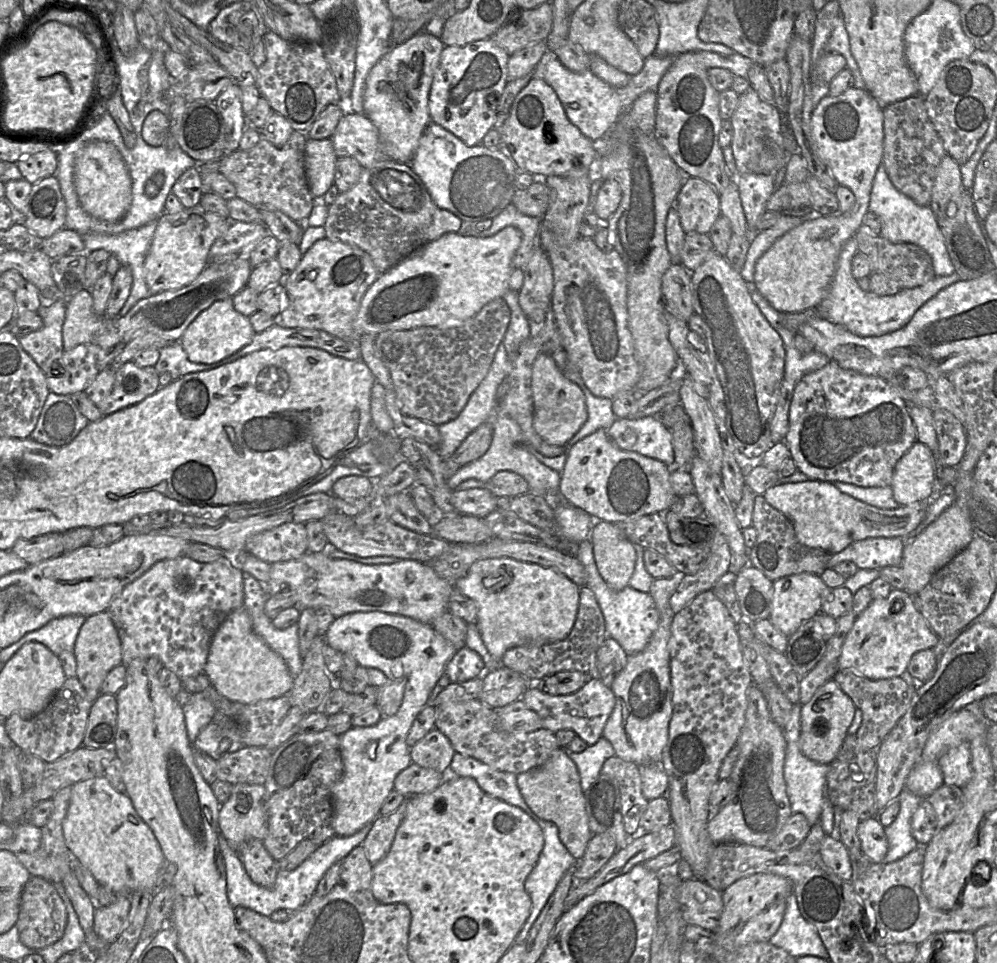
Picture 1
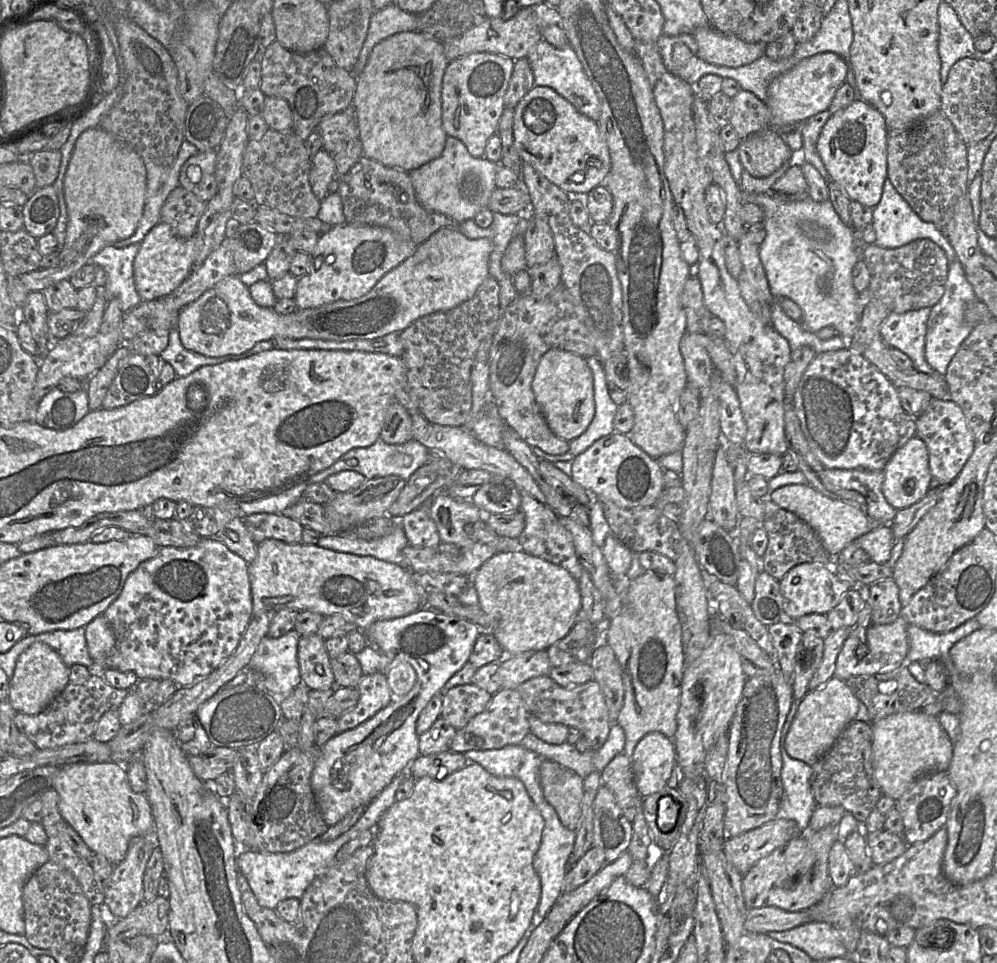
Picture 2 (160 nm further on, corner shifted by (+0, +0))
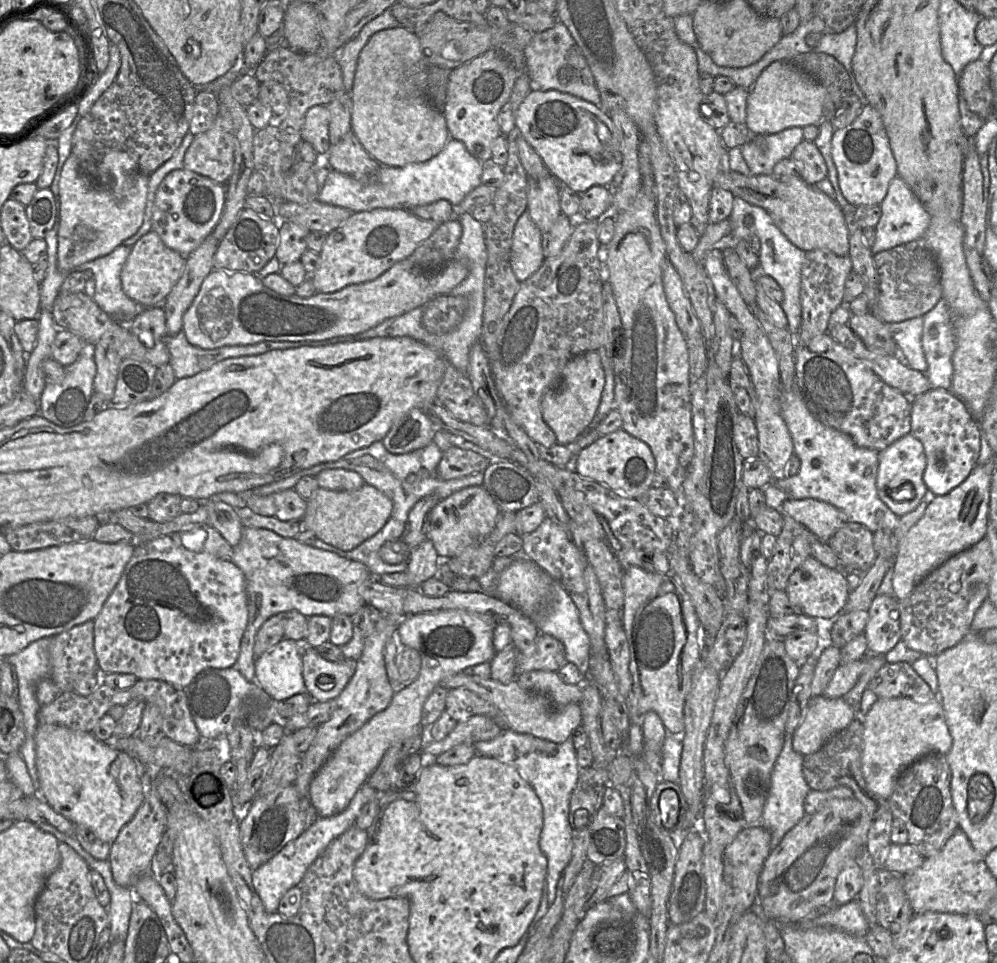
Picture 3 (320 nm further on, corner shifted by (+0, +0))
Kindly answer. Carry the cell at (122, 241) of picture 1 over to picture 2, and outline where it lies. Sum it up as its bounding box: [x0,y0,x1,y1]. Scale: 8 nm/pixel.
[88,243,142,314]

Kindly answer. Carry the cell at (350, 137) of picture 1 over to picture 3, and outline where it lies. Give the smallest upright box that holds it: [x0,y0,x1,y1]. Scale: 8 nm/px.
[301,105,330,155]

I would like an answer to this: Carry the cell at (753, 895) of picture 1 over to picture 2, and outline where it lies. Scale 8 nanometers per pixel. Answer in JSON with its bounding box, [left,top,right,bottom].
[742,826,838,912]

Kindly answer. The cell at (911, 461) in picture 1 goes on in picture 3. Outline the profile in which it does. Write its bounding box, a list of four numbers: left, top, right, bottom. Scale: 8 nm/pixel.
[876,433,928,517]

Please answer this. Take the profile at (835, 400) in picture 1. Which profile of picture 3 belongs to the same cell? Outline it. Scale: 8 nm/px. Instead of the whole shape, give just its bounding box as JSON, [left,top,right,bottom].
[795,332,912,452]

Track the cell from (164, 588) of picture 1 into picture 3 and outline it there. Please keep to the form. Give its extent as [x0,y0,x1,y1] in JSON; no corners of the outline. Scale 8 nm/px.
[94,523,248,688]

